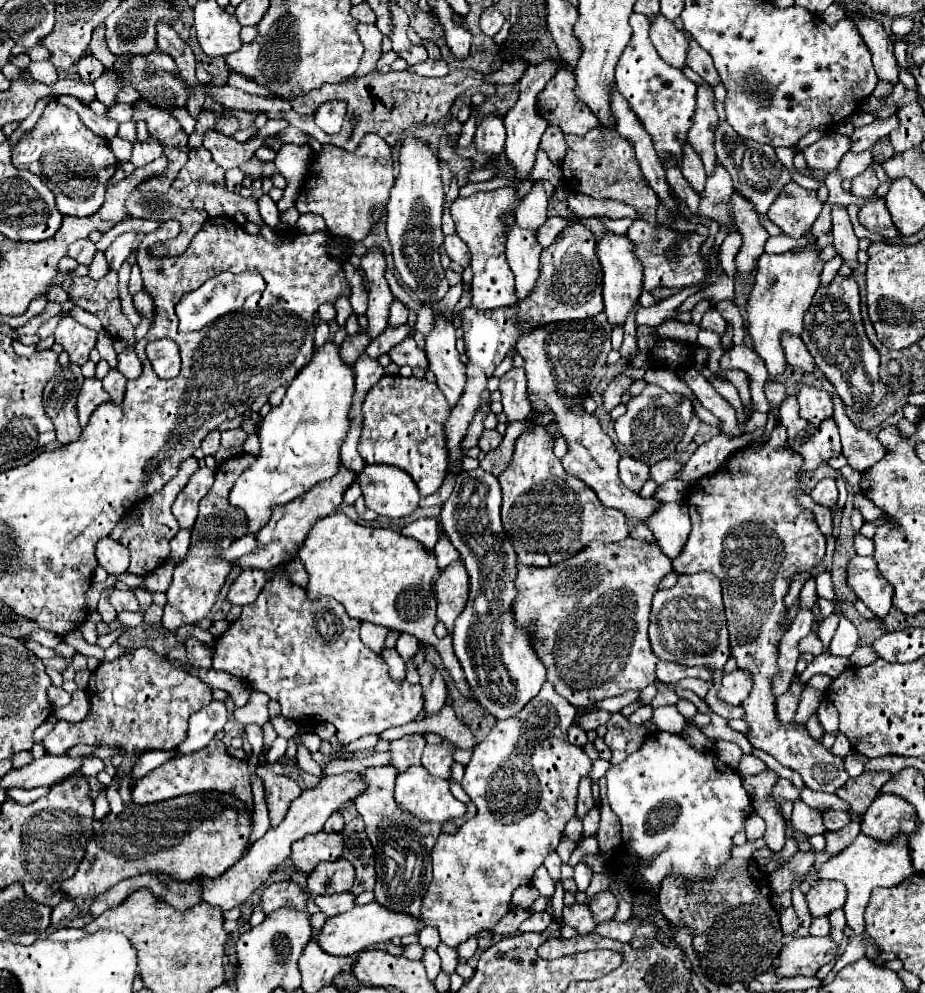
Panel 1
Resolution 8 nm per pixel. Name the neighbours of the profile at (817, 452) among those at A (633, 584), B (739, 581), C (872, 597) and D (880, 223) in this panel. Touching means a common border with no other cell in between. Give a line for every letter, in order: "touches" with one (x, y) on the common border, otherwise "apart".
A: apart
B: touches (792, 450)
C: apart
D: apart

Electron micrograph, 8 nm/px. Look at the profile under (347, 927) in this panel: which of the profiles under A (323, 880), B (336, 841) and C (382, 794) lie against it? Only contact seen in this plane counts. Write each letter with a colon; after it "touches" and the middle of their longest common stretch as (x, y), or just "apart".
A: apart
B: apart
C: touches (396, 911)

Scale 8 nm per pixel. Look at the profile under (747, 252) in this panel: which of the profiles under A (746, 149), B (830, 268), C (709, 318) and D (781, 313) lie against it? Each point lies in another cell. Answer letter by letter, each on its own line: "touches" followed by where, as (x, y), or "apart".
A: touches (748, 201)
B: apart
C: apart
D: touches (758, 258)

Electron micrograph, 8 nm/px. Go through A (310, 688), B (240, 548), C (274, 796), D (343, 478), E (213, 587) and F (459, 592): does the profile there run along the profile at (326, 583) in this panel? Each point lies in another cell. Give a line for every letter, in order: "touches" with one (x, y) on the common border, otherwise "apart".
A: touches (335, 600)
B: apart
C: apart
D: touches (311, 528)
E: apart
F: touches (436, 605)

